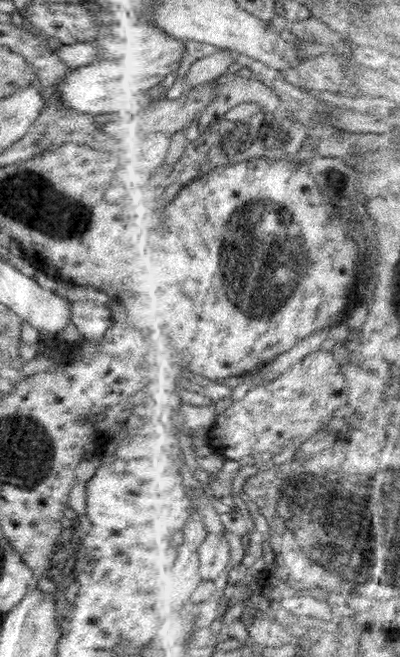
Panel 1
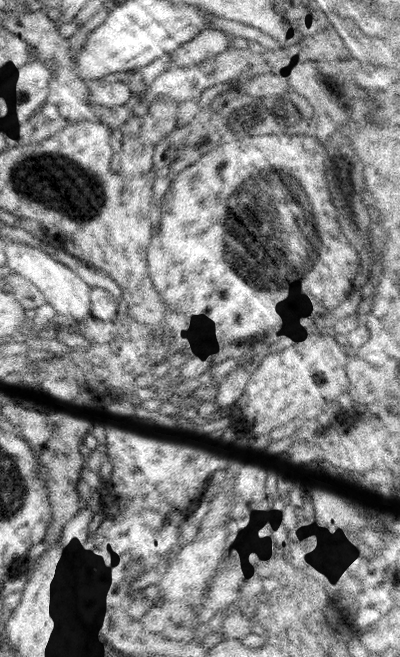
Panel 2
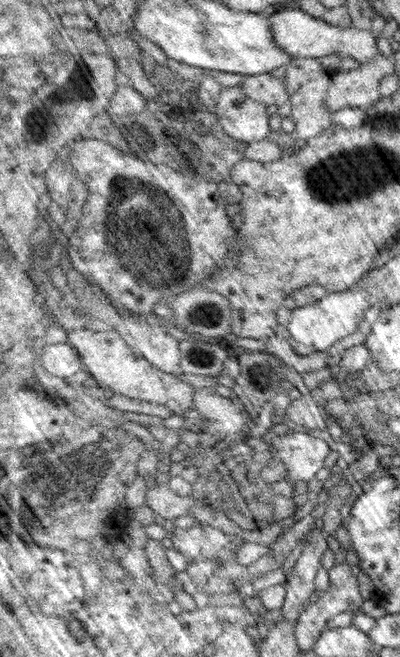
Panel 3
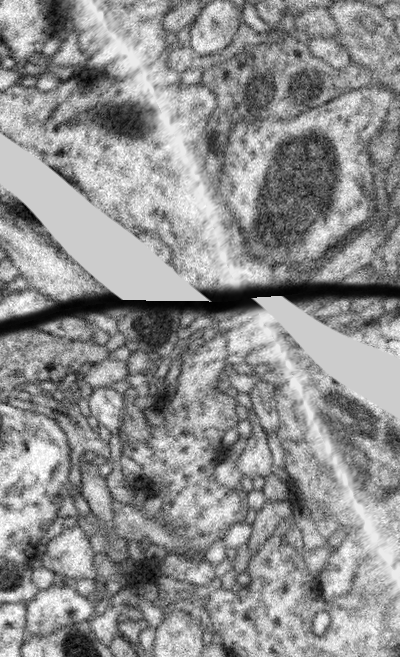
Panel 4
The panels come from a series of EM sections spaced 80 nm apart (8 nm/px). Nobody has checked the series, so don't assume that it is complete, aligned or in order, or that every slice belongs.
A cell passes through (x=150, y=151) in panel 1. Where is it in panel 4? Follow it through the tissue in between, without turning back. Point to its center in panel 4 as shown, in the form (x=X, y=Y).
(x=213, y=29)

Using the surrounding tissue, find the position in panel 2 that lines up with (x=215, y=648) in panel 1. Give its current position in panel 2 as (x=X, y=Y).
(x=249, y=598)

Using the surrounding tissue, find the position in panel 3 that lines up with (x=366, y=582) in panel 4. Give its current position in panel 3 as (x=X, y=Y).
(x=32, y=590)

